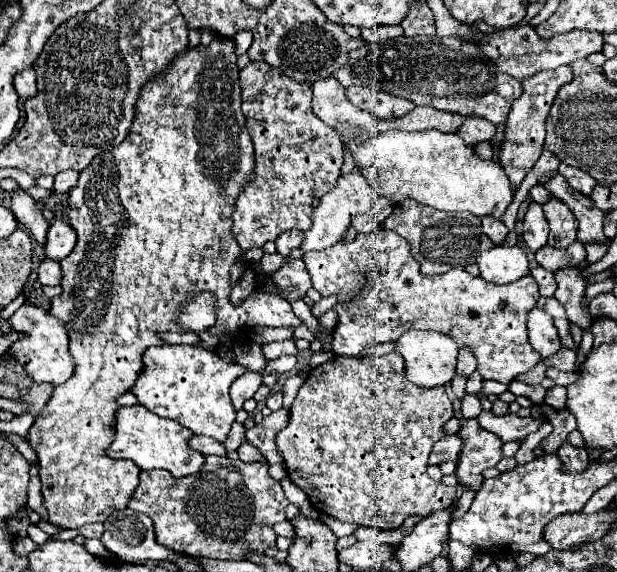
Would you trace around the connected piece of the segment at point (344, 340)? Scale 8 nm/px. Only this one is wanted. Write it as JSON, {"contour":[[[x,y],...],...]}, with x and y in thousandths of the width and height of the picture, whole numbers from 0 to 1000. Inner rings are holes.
{"contour":[[[614,399],[608,406],[598,406],[598,409],[579,409],[575,420],[549,420],[546,427],[540,427],[536,434],[530,437],[514,437],[514,441],[498,441],[491,448],[491,458],[498,462],[498,472],[504,479],[504,490],[507,490],[507,503],[514,503],[520,510],[520,517],[546,517],[546,531],[540,535],[540,542],[546,545],[546,566],[543,566],[543,577],[540,577],[540,615],[546,622],[569,622],[569,626],[585,626],[592,622],[592,612],[598,612],[601,605],[608,601],[624,601],[624,598],[640,598],[653,580],[660,580],[665,573],[673,577],[712,577],[724,587],[731,587],[744,608],[760,608],[773,629],[773,650],[780,654],[783,664],[806,664],[806,668],[818,668],[825,671],[835,657],[861,647],[874,629],[877,629],[877,619],[864,612],[864,605],[857,601],[857,591],[854,591],[854,549],[857,542],[870,531],[870,521],[874,521],[874,507],[867,500],[867,486],[861,486],[857,479],[841,486],[838,493],[828,493],[828,497],[799,497],[799,493],[786,493],[783,486],[776,483],[763,483],[757,479],[754,472],[747,469],[737,469],[737,472],[728,472],[715,483],[689,483],[682,479],[679,472],[679,458],[666,448],[663,441],[663,423],[656,416],[650,416],[647,409],[627,402],[627,399]]]}

